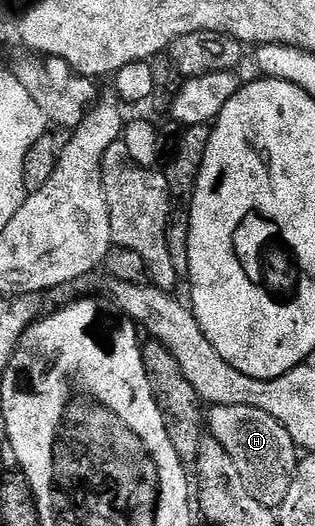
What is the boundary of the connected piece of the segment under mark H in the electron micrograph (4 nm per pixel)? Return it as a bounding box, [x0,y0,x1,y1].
[206,405,298,509]

